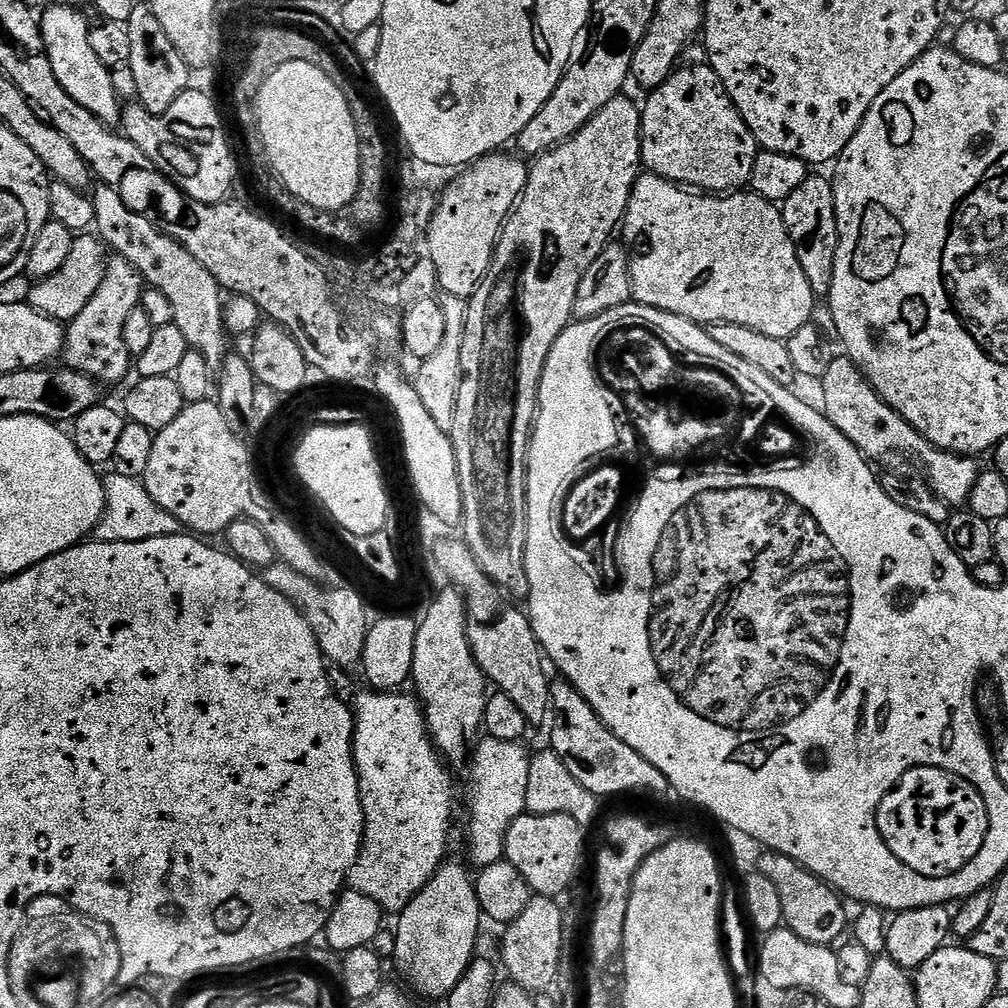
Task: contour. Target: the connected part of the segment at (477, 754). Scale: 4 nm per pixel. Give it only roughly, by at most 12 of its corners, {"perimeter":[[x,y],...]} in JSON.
{"perimeter":[[482,740],[470,756],[468,852],[504,859],[526,812],[523,743]]}

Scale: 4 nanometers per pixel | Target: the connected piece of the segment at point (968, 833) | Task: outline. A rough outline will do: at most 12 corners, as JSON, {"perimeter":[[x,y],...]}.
{"perimeter":[[916,767],[876,825],[904,865],[946,877],[989,830],[981,792]]}

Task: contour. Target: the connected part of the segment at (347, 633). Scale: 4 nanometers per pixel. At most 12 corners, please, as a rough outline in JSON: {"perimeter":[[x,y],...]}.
{"perimeter":[[289,564],[263,569],[304,615],[325,661],[361,659],[364,600]]}

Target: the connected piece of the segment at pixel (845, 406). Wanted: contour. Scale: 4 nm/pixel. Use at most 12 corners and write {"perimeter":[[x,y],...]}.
{"perimeter":[[847,354],[818,381],[826,419],[869,461],[915,458],[938,499],[967,505],[981,474],[936,448]]}

